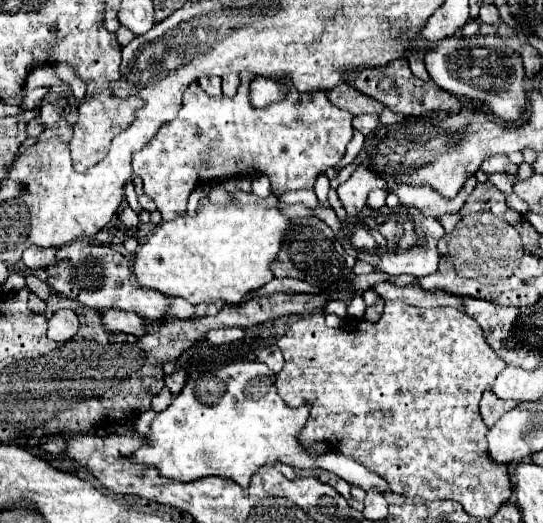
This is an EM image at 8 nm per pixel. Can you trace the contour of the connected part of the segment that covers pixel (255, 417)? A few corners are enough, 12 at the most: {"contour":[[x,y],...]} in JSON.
{"contour":[[261,362],[187,380],[133,462],[247,488],[265,464],[321,468],[365,492],[387,482],[297,436]]}

